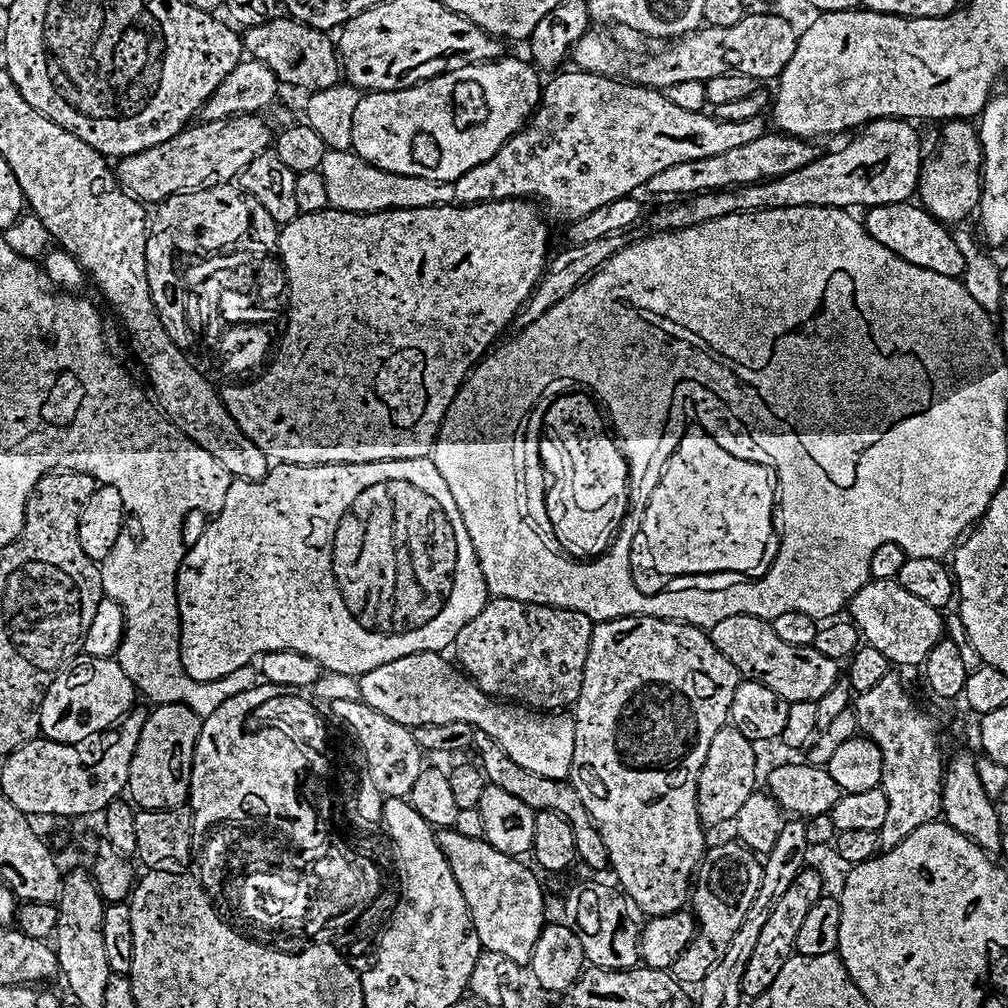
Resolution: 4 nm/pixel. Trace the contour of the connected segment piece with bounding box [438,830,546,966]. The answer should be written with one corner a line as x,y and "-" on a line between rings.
444,830
438,836
440,849
466,898
468,915
472,917
472,929
478,934
481,949
506,954
514,962
527,965
532,951
539,940
540,932
546,925
544,918
544,892
540,880
523,864
523,859
508,855
496,849
483,838
466,838
466,834
455,830

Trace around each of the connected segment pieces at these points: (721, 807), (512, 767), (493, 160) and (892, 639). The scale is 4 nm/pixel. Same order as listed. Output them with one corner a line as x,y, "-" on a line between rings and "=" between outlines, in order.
725,726
718,734
714,734
714,742
710,742
710,750
706,762
700,771
700,787
696,789
696,805
700,811
700,819
705,825
724,824
735,821
738,810
742,810
742,802
750,798
750,794
757,787
756,784
756,752
753,741
734,726
=
485,734
479,737
479,748
481,760
479,763
482,765
484,775
488,777
489,784
500,786
535,810
558,812
569,820
574,830
576,854
581,865
584,863
588,868
600,868
608,864
608,851
604,845
602,834
596,829
592,817
588,815
579,792
568,780
544,778
542,774
534,774
530,770
518,766
518,762
514,762
514,758
510,758
510,754
502,748
500,743
=
584,70
584,72
560,72
552,81
543,85
540,102
536,105
531,116
527,117
526,123
520,127
506,143
494,153
486,162
466,170
454,181
456,186
456,200
465,204
481,204
485,200
507,200
511,198
536,198
541,196
548,204
553,204
560,212
565,212
568,218
585,216
598,206
606,206
623,196
633,195
637,190
643,189
654,174
666,170
666,166
678,166
678,162
690,162
694,158
710,158
710,154
722,154
722,150
734,150
734,146
746,146
746,142
754,142
754,138
762,138
766,134
764,116
755,116
749,120
719,120
714,114
708,116
704,112
695,112
692,108
683,108
671,100
671,95
643,84
625,82
619,78
601,76
599,71
=
896,578
869,579
850,601
850,619
860,629
861,637
882,650
892,662
899,661
902,656
913,656
919,662
923,661
936,641
941,639
940,615
937,609
922,602
922,598
910,594
910,590
903,588

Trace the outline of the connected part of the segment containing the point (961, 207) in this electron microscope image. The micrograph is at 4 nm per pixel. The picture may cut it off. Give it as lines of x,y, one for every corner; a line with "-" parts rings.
964,118
947,121
943,125
944,141
940,149
929,160
927,157
920,169
919,203
941,222
964,220
971,212
973,215
978,204
977,195
974,192
972,195
972,186
981,183
982,170
979,165
970,164
970,160
979,161
982,153
977,129
968,124
971,123

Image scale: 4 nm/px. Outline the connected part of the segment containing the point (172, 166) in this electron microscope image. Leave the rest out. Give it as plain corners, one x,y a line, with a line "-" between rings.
260,114
237,115
226,117
224,120
205,120
185,126
181,132
175,132
169,140
158,142
133,156
123,157
119,161
120,168
118,164
119,181
141,202
159,202
175,192
194,192
197,188
212,188
215,184
235,181
244,168
269,147
268,124
262,117
264,116

